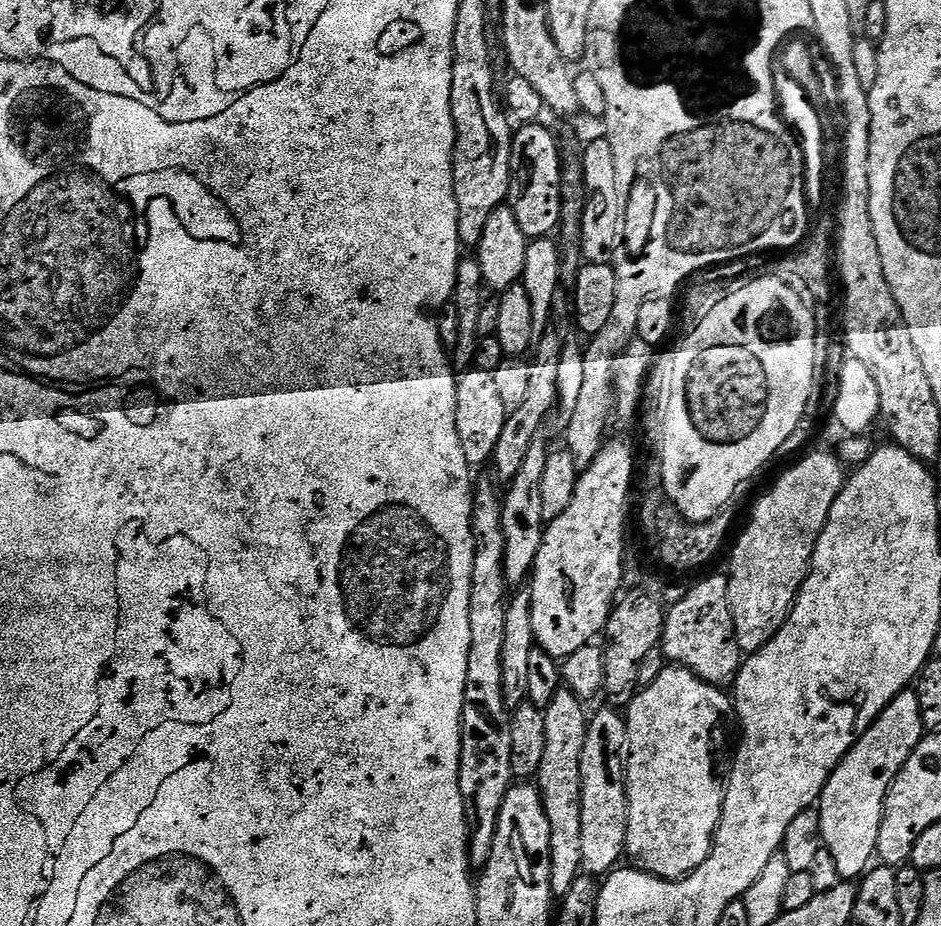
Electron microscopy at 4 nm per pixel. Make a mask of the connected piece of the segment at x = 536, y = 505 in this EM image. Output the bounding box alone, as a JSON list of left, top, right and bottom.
[502,434,550,586]

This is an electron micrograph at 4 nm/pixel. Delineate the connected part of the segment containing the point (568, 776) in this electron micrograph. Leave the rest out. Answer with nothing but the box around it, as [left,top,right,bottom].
[535,690,589,898]

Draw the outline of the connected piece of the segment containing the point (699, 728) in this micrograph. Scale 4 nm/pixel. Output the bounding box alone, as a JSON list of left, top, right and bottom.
[624,666,730,880]

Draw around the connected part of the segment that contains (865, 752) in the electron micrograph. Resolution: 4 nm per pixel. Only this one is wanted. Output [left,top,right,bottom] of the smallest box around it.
[818,691,925,878]

